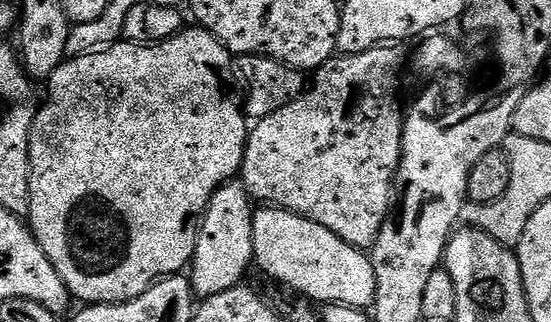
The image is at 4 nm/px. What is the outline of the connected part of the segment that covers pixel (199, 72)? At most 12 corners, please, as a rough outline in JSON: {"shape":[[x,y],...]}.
{"shape":[[204,27],[68,58],[29,226],[80,304],[190,264],[243,169]]}

